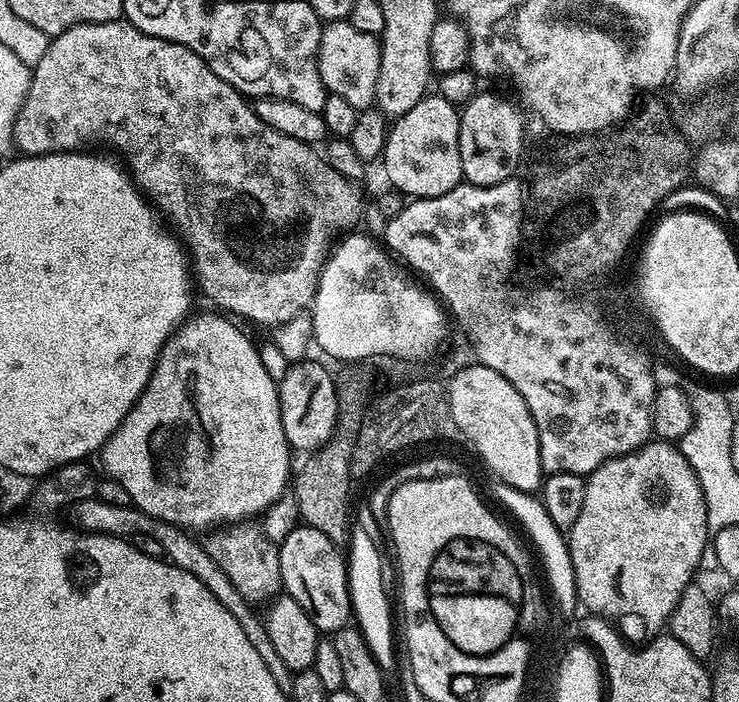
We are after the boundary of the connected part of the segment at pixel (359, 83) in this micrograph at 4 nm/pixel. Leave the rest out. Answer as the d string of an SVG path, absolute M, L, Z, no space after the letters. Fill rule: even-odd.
M347 20L325 23L320 30L320 77L329 92L338 94L357 110L371 108L376 103L378 66L380 65L381 41L370 34L354 30Z

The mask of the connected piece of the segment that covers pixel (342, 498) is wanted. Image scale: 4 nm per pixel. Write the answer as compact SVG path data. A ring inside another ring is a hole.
M334 434L327 442L317 448L307 458L304 469L294 476L294 495L298 516L307 527L322 530L338 546L343 545L350 536L348 526L348 491L354 488L351 474L351 458L354 440L348 436Z

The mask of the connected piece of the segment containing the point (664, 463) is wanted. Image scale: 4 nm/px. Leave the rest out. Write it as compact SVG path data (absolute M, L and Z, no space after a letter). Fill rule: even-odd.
M655 438L649 440L641 448L627 452L625 456L615 456L614 459L607 460L602 466L598 466L598 470L591 472L586 479L588 482L586 499L582 501L582 510L578 513L578 522L574 522L574 526L566 534L570 558L573 559L579 603L584 608L585 606L588 607L587 611L591 615L602 616L605 620L611 622L615 631L623 636L625 641L640 646L661 635L662 629L672 616L674 606L678 606L678 598L682 598L682 594L693 583L692 575L695 574L696 567L701 567L704 553L709 551L710 529L708 526L706 498L702 492L702 486L690 466L690 462L686 462L686 458L680 453L679 447L675 443Z

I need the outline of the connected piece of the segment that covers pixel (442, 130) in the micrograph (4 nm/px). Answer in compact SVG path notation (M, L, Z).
M429 94L423 96L418 102L418 106L412 107L410 110L406 110L406 114L395 117L394 123L388 128L388 141L384 144L384 154L382 157L382 165L384 164L384 172L388 175L388 180L395 191L403 194L408 198L434 198L435 196L441 196L446 194L450 190L454 190L464 180L462 174L462 154L458 152L458 134L460 133L460 112L457 105L446 102L446 98L442 98L438 94Z

